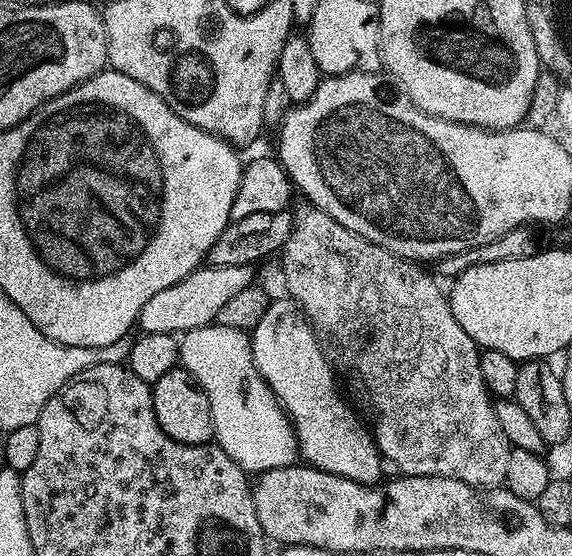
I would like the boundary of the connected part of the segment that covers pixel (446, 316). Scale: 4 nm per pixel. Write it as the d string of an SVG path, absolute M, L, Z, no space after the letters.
M303 204L297 208L292 217L292 231L289 232L287 240L284 241L282 249L279 251L280 270L284 273L284 286L287 297L295 302L300 313L308 319L314 336L320 345L320 351L332 366L332 369L339 381L346 387L347 393L352 393L351 401L355 409L362 415L363 421L370 427L370 433L376 439L376 449L380 451L385 459L388 458L397 466L401 475L407 476L446 476L454 480L462 480L471 486L504 486L506 476L506 460L510 443L508 437L502 432L498 424L496 409L490 399L486 384L482 380L482 368L480 367L480 350L476 342L462 332L462 324L454 320L454 312L448 303L448 295L442 289L441 283L435 277L419 270L417 263L412 260L397 258L386 248L376 246L372 242L367 242L362 236L350 232L350 228L342 228L334 216L322 212L318 207L311 204Z

